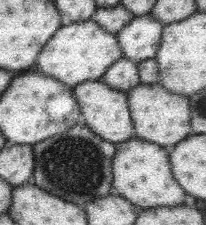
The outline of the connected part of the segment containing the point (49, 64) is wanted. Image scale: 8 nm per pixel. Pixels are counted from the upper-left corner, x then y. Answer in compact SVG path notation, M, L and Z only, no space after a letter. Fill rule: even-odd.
M88 20L62 25L39 52L35 63L38 73L74 87L87 81L98 81L122 57L117 33L108 32L97 22Z

